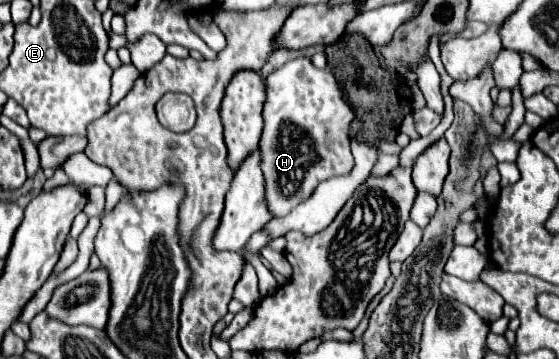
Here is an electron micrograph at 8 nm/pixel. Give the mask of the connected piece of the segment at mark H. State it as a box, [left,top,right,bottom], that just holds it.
[260,56,354,218]

